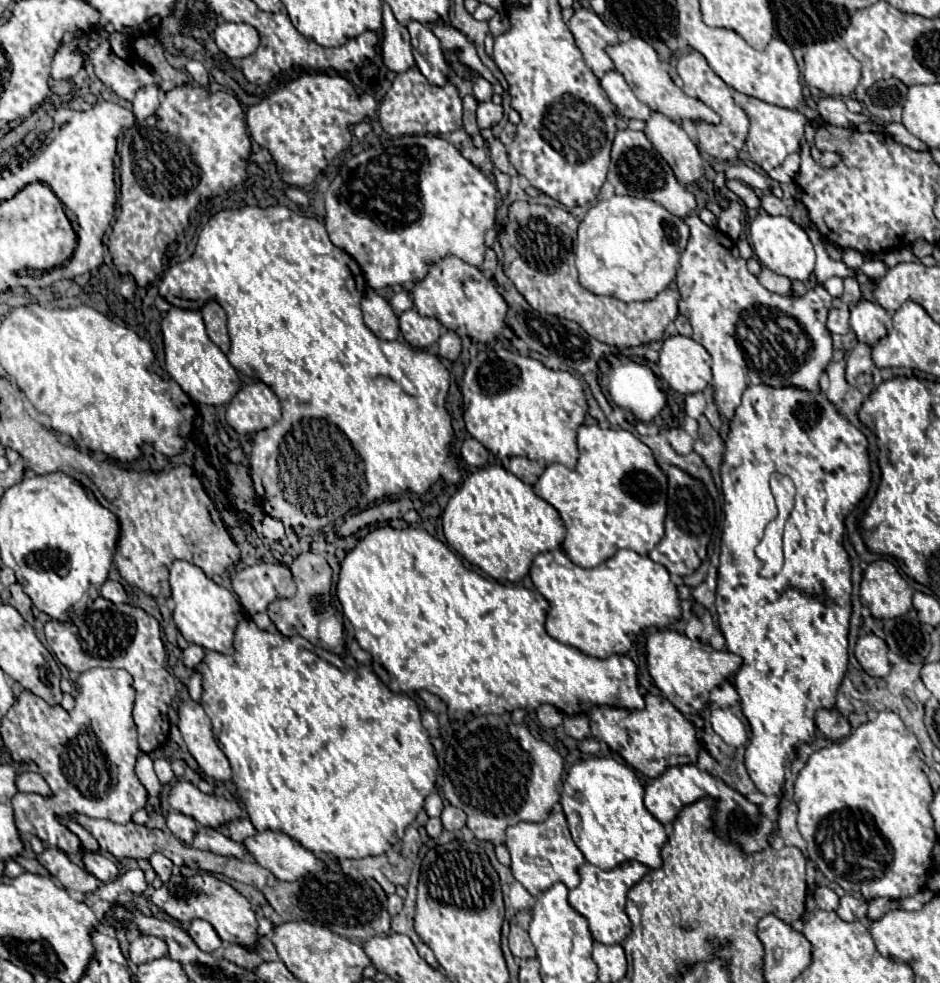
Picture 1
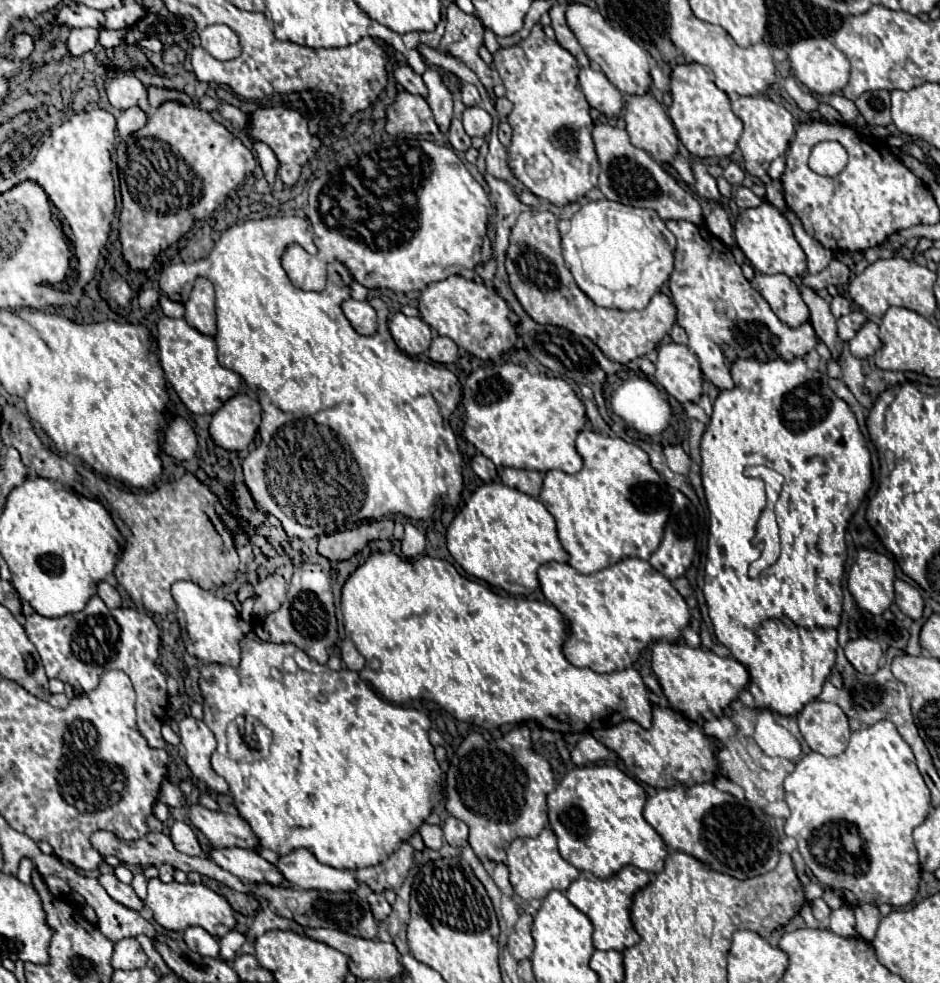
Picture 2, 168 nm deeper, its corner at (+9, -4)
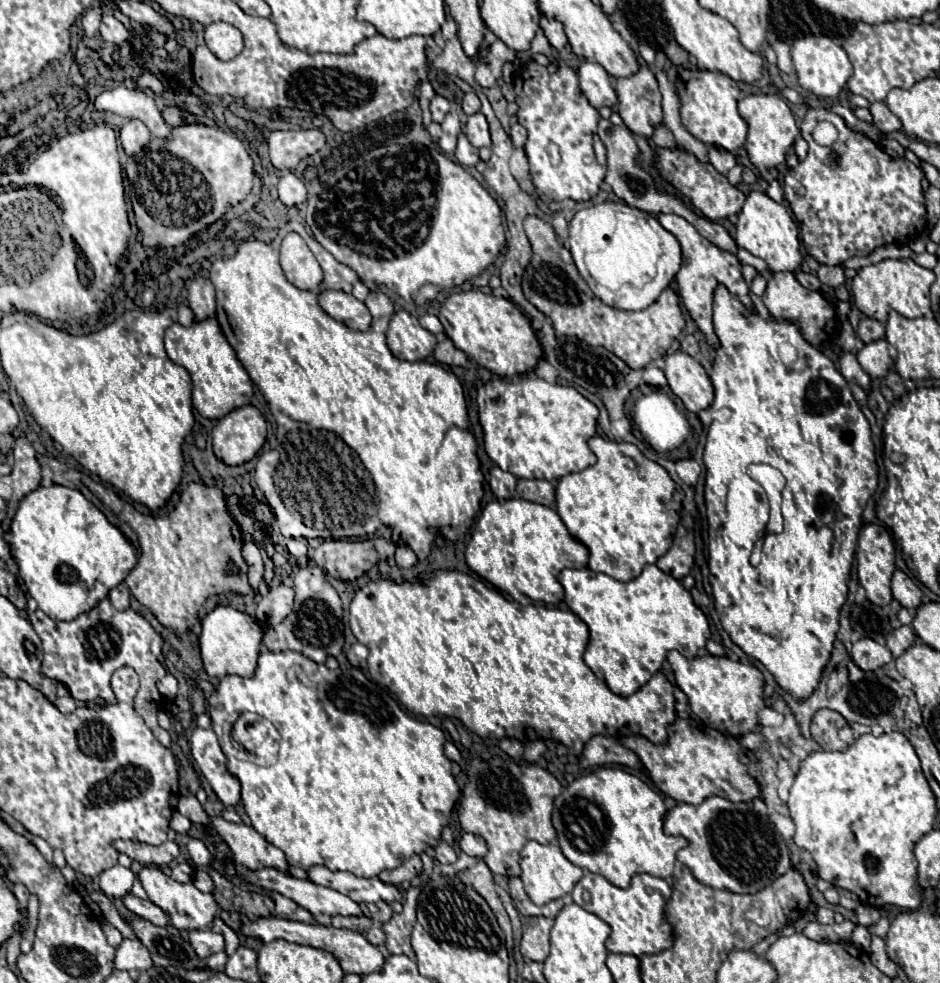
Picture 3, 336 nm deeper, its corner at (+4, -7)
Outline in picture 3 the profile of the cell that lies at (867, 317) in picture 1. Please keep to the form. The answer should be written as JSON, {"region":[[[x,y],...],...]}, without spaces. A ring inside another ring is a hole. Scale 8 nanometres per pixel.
{"region":[[[884,338],[874,340],[870,344],[864,344],[858,350],[858,362],[860,366],[872,376],[872,378],[880,378],[884,376],[890,368],[892,368],[892,358],[888,354],[888,342]]]}

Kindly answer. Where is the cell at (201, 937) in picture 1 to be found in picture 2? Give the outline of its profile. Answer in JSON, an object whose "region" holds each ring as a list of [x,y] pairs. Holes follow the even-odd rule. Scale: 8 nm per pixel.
{"region":[[[187,927],[183,931],[183,939],[189,949],[195,949],[197,953],[203,953],[207,957],[219,957],[219,943],[215,937],[211,937],[201,927]]]}

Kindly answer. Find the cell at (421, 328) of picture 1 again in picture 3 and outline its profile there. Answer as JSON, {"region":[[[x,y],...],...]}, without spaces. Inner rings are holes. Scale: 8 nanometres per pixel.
{"region":[[[404,310],[392,314],[386,338],[388,338],[390,352],[396,358],[408,362],[426,360],[436,346],[434,334],[422,328],[418,318]]]}

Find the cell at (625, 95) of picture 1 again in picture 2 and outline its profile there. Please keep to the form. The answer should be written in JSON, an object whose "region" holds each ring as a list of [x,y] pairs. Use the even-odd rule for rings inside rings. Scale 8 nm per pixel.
{"region":[[[581,67],[579,85],[587,103],[593,109],[605,113],[607,117],[617,117],[621,113],[625,99],[603,71],[597,71],[593,67]]]}

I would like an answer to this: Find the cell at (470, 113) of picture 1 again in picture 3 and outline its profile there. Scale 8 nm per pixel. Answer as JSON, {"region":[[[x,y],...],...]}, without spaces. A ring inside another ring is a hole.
{"region":[[[464,134],[458,136],[458,146],[456,146],[454,156],[462,166],[476,166],[478,160],[480,160],[478,150],[474,146],[470,146],[470,142],[468,142],[468,138]]]}

